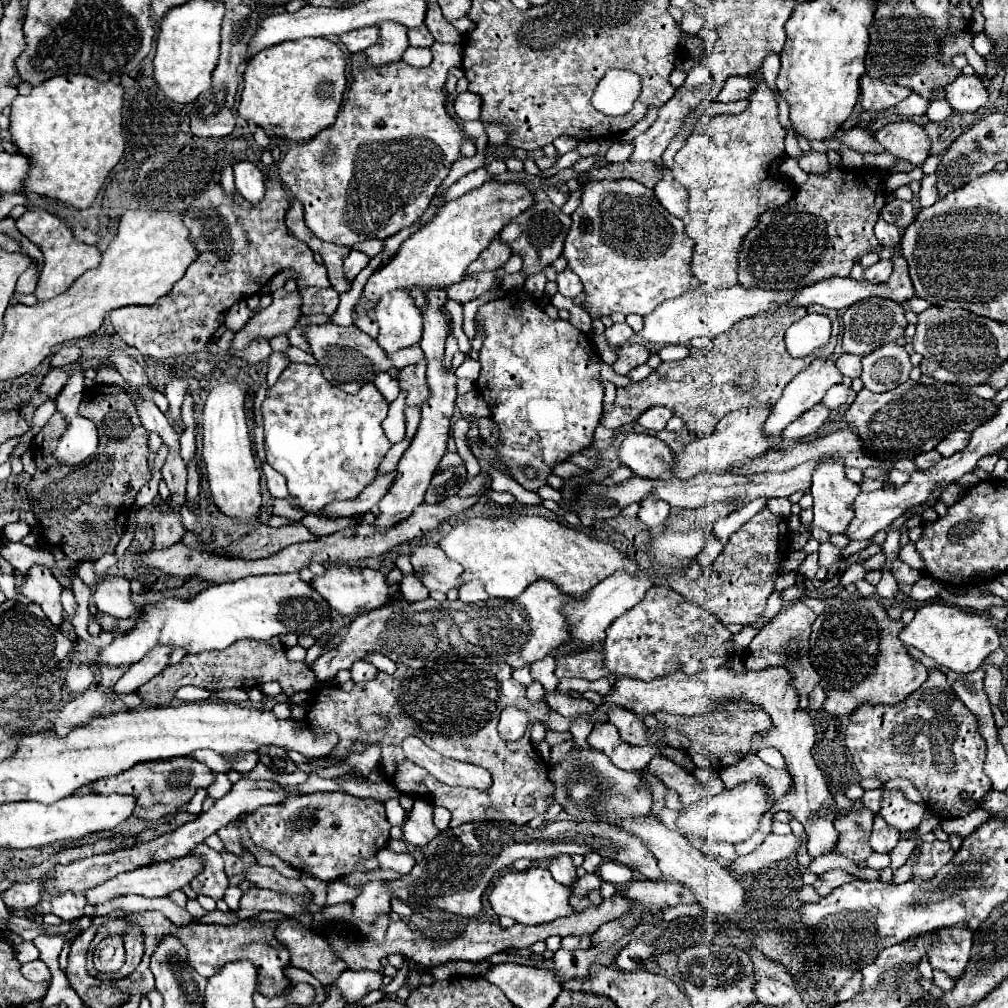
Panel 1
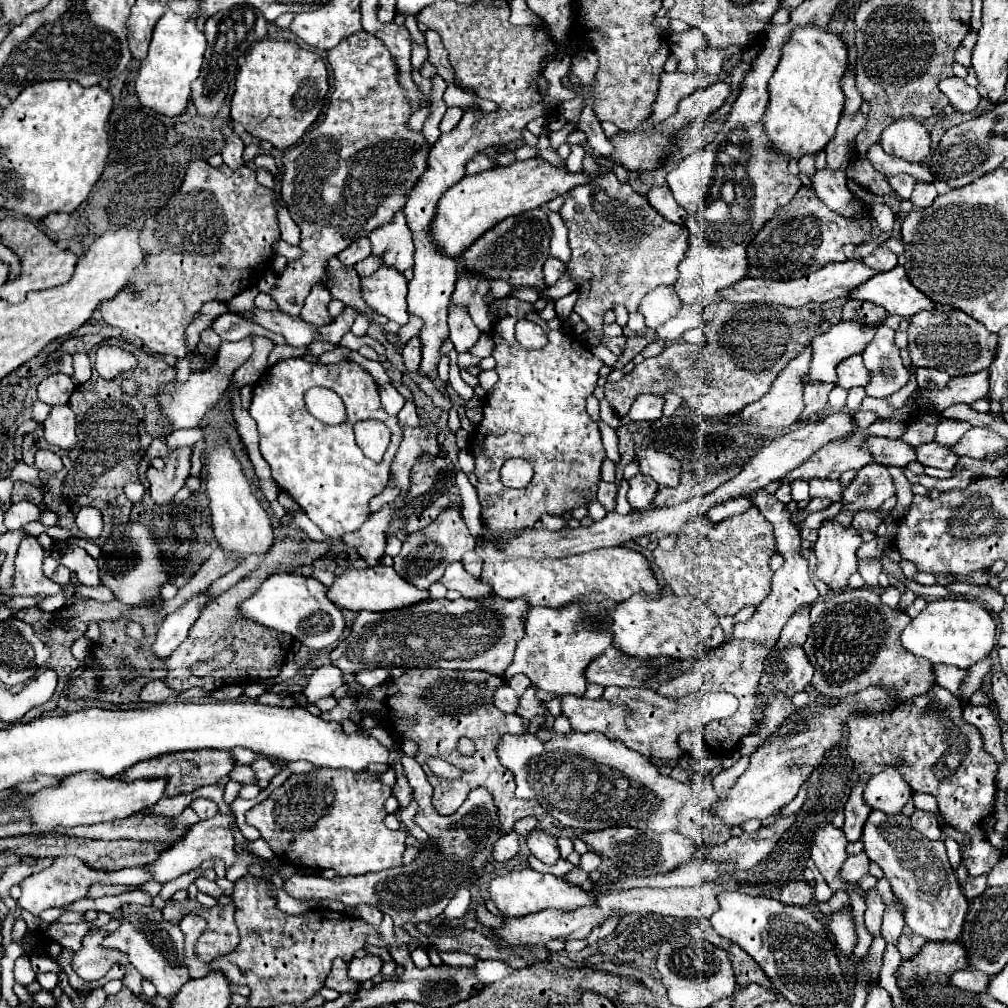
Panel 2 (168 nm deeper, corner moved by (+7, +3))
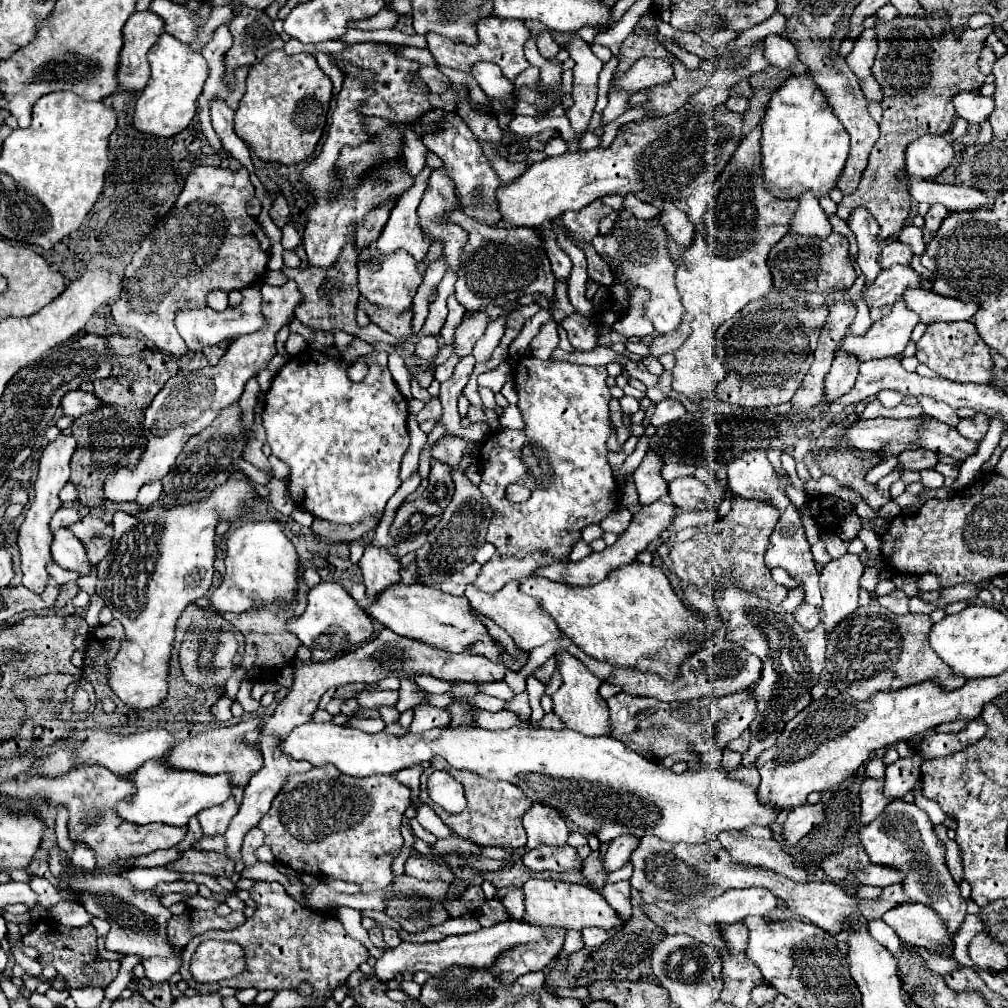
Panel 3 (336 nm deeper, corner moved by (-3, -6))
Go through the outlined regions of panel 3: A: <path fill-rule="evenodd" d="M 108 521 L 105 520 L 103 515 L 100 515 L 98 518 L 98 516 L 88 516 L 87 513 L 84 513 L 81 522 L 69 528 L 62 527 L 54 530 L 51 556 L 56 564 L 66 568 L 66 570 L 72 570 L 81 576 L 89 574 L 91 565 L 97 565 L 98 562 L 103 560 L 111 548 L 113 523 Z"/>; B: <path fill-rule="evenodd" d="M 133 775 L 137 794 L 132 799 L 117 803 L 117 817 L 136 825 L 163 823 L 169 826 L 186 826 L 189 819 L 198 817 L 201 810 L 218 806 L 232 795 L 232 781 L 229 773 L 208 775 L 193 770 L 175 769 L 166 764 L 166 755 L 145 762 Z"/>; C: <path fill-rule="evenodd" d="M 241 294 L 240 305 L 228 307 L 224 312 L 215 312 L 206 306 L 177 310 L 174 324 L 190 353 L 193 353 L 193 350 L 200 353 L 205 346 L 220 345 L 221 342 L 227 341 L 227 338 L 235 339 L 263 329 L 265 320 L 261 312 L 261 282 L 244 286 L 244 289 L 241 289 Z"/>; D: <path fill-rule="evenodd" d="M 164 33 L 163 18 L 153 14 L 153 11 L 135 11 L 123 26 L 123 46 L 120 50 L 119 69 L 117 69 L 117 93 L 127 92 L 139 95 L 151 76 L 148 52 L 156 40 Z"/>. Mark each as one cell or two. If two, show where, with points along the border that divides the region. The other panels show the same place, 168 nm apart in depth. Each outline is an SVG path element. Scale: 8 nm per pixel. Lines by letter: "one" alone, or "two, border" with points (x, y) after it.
A: two, border (68, 529), (79, 539), (85, 549), (86, 558), (91, 564)
B: one
C: one
D: one

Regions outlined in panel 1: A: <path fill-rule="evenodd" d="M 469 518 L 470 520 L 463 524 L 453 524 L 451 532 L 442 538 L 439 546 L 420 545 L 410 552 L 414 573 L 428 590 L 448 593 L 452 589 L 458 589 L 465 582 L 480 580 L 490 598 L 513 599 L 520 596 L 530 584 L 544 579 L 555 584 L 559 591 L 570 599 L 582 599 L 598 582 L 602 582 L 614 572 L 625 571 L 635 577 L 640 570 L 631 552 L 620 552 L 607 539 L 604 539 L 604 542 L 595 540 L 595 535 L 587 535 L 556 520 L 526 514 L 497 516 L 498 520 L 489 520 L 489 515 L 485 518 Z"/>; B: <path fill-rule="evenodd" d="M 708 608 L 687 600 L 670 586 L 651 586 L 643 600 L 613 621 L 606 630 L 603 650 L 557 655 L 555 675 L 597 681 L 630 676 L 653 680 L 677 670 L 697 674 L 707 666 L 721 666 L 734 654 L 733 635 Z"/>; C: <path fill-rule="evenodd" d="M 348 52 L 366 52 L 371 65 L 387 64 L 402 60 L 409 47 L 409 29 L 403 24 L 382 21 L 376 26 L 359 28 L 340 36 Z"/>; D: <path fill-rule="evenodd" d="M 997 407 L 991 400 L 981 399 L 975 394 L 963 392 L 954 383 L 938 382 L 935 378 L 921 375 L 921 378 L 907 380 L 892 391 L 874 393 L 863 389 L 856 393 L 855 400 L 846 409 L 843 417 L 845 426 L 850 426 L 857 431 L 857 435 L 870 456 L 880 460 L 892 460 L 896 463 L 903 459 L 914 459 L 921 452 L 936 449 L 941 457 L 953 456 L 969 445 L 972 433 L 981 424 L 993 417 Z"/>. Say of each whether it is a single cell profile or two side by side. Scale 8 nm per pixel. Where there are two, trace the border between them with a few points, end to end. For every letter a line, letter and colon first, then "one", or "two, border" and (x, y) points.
A: two, border (437, 547), (463, 568), (460, 576), (464, 582)
B: two, border (603, 650), (604, 665), (614, 677)
C: two, border (377, 25), (378, 39), (363, 50)
D: two, border (971, 433), (963, 429), (954, 429), (936, 448)

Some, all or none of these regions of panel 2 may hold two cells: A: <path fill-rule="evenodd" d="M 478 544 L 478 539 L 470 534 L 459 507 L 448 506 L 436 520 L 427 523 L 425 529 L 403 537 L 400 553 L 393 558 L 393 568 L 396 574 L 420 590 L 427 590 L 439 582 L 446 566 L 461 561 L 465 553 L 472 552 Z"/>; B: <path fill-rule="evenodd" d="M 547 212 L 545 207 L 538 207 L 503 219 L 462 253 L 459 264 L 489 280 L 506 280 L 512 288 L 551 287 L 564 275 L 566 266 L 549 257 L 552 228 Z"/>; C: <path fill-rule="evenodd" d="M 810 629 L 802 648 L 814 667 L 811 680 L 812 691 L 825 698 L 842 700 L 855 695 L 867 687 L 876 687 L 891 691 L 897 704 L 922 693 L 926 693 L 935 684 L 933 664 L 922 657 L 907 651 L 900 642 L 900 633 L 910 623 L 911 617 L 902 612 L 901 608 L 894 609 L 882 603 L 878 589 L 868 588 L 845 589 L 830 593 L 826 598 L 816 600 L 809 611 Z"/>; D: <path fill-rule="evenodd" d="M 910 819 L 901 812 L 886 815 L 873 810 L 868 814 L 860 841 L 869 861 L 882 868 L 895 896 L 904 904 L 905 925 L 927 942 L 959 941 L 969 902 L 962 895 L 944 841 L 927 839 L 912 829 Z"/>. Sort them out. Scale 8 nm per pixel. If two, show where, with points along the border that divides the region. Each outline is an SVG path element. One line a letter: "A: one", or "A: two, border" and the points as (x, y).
A: one
B: two, border (548, 255), (542, 265), (542, 280), (547, 286)
C: one
D: one

